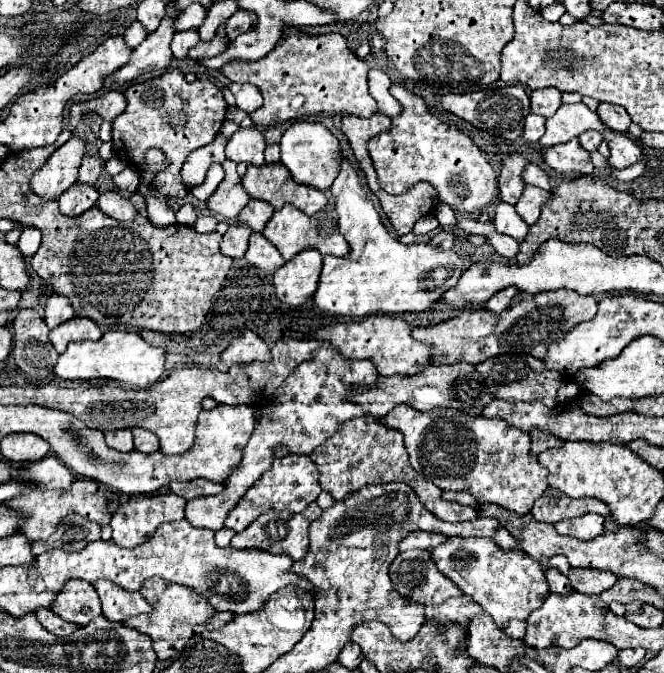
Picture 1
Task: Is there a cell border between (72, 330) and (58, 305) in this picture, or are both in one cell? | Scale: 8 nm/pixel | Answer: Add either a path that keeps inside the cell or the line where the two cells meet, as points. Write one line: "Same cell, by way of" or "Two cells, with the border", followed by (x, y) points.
Two cells, with the border (50, 330), (55, 329), (55, 327), (58, 327), (59, 325), (66, 323), (67, 321), (69, 321), (69, 319), (73, 319), (73, 317), (76, 316)

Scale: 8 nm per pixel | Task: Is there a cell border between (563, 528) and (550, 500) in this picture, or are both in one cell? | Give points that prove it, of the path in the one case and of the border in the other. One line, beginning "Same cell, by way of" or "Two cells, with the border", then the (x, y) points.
Two cells, with the border (554, 524), (557, 524), (562, 520), (574, 519), (588, 514), (599, 514), (602, 515), (602, 518), (604, 518), (604, 530)

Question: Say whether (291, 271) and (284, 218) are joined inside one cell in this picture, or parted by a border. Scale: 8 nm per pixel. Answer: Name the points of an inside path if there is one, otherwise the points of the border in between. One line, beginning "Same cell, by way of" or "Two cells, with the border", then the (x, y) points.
Two cells, with the border (286, 262), (293, 259), (295, 255), (301, 254), (301, 251), (306, 251), (309, 249), (320, 251), (321, 255), (323, 256)

